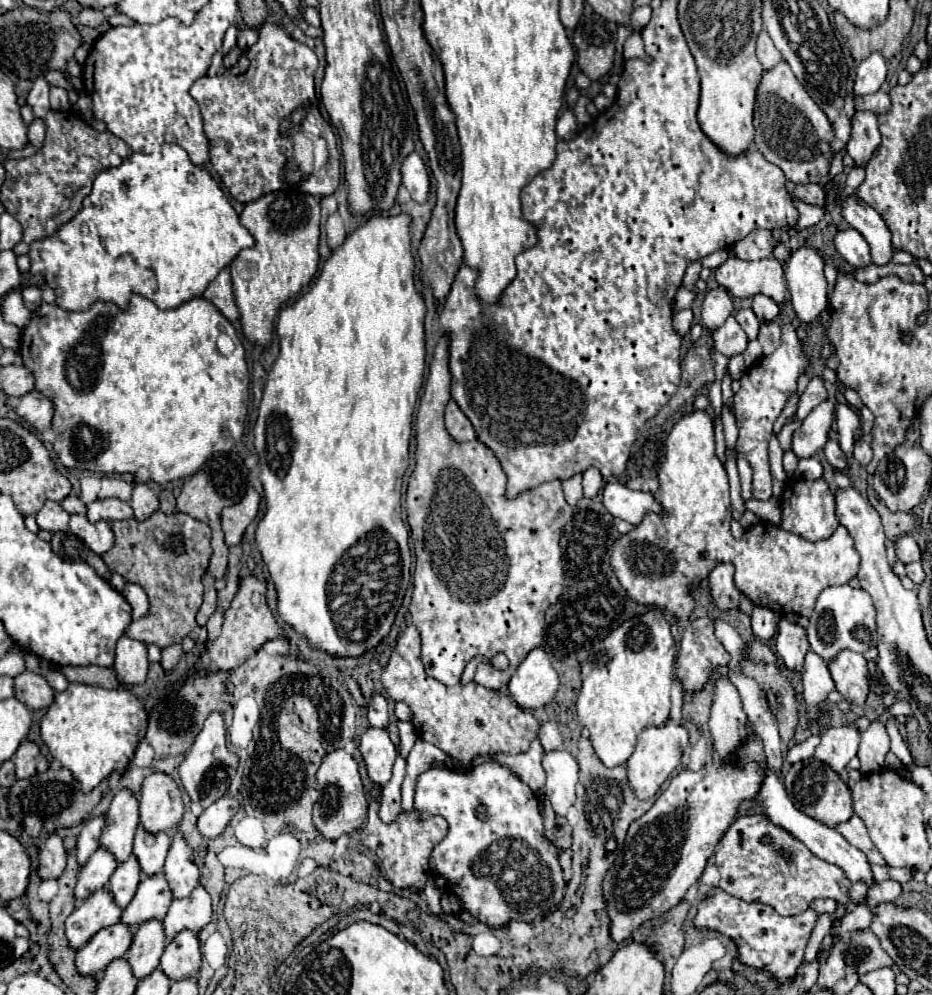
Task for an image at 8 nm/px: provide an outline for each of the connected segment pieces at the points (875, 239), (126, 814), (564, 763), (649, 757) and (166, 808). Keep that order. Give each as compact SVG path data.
M851 195L845 203L841 203L841 209L843 209L845 221L853 229L857 229L869 243L871 261L875 265L889 263L893 259L895 249L891 243L891 231L887 231L887 225L883 223L881 215L873 207L857 199L855 195Z
M129 789L115 793L101 835L101 845L107 847L119 863L123 863L133 851L133 833L139 825L139 801Z
M559 749L559 751L547 751L543 755L543 769L547 773L545 797L551 803L553 811L563 817L563 815L567 815L567 809L575 801L575 787L577 787L577 781L579 781L579 765L577 765L575 757L567 749Z
M671 719L667 723L663 723L663 727L647 727L641 731L635 751L627 761L629 785L633 787L633 791L639 799L651 799L659 791L659 787L669 779L669 775L679 765L687 743L689 743L689 729L685 725L673 723Z
M151 773L141 787L141 827L149 833L169 831L183 817L183 799L177 783L167 773Z

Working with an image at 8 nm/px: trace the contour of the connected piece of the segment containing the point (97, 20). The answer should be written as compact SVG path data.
M85 7L81 13L79 13L79 23L85 25L85 27L99 27L107 21L107 17L101 13L101 11L95 11L91 7Z

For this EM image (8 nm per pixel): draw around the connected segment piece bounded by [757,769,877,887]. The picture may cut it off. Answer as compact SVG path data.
M771 769L767 771L767 777L765 777L765 781L763 781L761 791L759 791L757 797L761 799L761 811L763 811L773 823L781 825L781 827L787 829L791 835L795 835L799 841L803 841L803 843L807 845L807 849L809 849L813 855L817 855L819 859L841 867L843 873L847 875L847 879L849 879L851 883L861 881L861 883L865 883L867 887L873 887L873 885L877 883L875 877L873 877L873 871L871 871L871 865L869 865L867 857L865 857L859 849L855 849L853 845L849 845L849 843L843 839L843 835L839 835L837 829L827 827L827 825L823 825L823 823L807 817L807 815L801 813L799 809L795 809L795 805L793 805L791 799L787 797L785 785L777 779L775 771L771 771Z

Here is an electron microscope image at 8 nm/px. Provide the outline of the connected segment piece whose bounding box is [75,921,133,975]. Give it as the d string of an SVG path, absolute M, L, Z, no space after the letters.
M117 921L97 931L85 947L77 951L75 967L81 975L99 975L113 959L123 957L133 939L133 927Z

